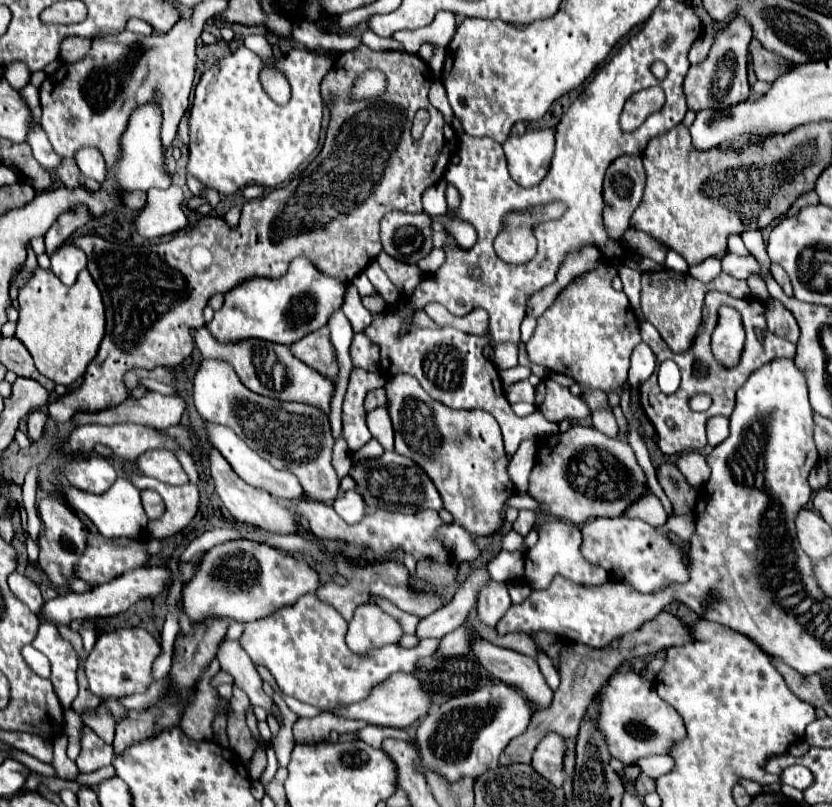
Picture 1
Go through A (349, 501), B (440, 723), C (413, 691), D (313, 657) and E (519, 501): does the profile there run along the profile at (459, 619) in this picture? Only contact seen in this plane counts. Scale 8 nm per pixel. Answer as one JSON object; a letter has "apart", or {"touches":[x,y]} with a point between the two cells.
{"A":"apart","B":"apart","C":"apart","D":{"touches":[430,637]},"E":"apart"}

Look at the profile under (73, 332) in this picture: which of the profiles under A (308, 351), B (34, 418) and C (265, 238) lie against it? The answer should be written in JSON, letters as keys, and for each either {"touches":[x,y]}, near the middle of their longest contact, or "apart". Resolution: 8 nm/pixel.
{"A":"apart","B":"apart","C":{"touches":[105,324]}}

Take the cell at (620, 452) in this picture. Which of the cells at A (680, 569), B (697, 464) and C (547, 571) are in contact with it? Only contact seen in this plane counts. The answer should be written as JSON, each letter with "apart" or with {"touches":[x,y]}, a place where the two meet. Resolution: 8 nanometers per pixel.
{"A":{"touches":[602,516]},"B":"apart","C":{"touches":[563,519]}}

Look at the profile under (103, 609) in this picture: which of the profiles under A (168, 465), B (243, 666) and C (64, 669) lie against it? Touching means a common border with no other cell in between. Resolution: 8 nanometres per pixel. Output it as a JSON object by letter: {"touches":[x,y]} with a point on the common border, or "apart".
{"A":"apart","B":"apart","C":{"touches":[49,622]}}

